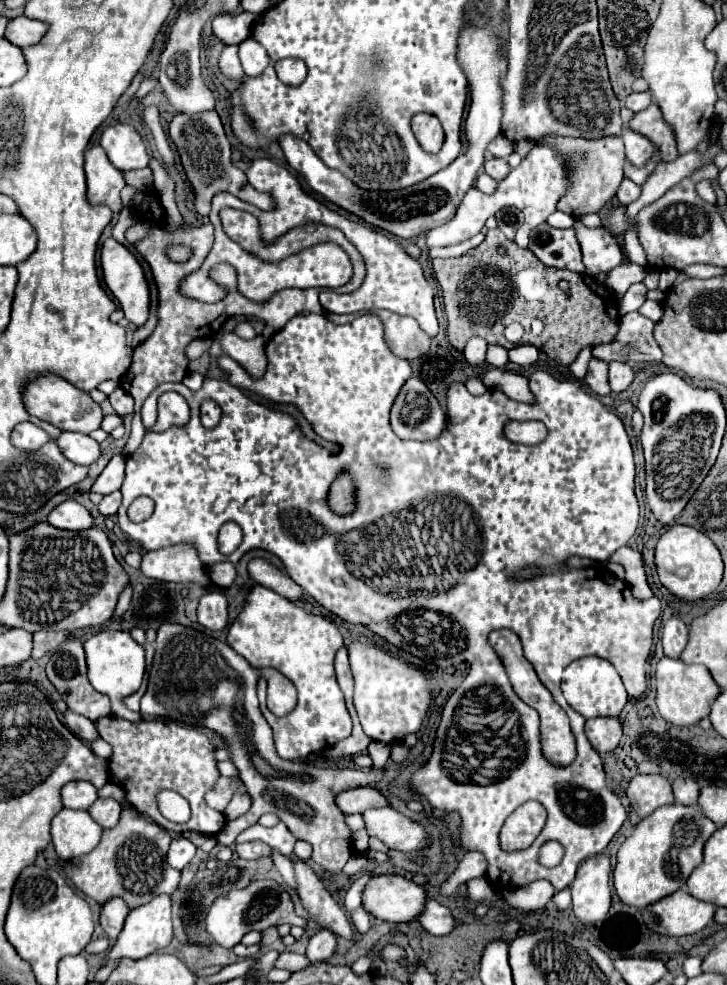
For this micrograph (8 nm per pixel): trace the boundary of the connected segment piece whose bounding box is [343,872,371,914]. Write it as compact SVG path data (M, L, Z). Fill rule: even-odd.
M365 872L365 874L359 876L359 878L353 882L353 886L347 890L347 894L345 894L345 902L343 902L347 914L351 914L353 910L357 910L357 908L361 906L361 890L363 890L363 886L367 884L369 878L371 878L371 872Z

